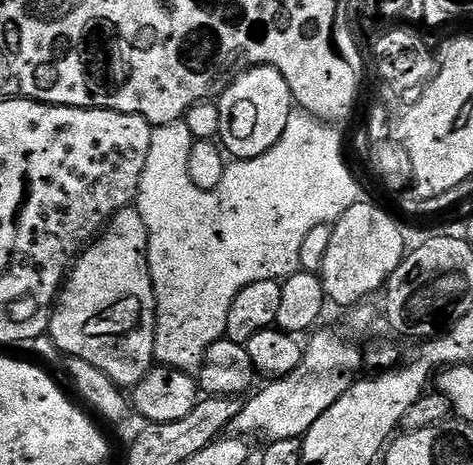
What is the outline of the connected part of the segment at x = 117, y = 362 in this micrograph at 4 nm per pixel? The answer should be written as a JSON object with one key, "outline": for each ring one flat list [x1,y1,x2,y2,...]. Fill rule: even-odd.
{"outline":[[136,206,125,207,122,211,116,211,113,214,113,218,105,224,97,238,81,252,77,262,73,264,71,274,66,278,63,286,60,288,57,302,51,308,47,335,48,338,53,338,53,343,62,351,62,356,87,361,87,365,95,365,95,369,107,373,107,377,111,377,111,381,115,381,118,387,132,389,136,387,139,381,143,381,145,374,155,365,153,350,155,349,156,328,157,298,155,297,155,289,153,288,153,278,149,272,149,234,147,233,147,225,143,225,143,217,137,211]]}

